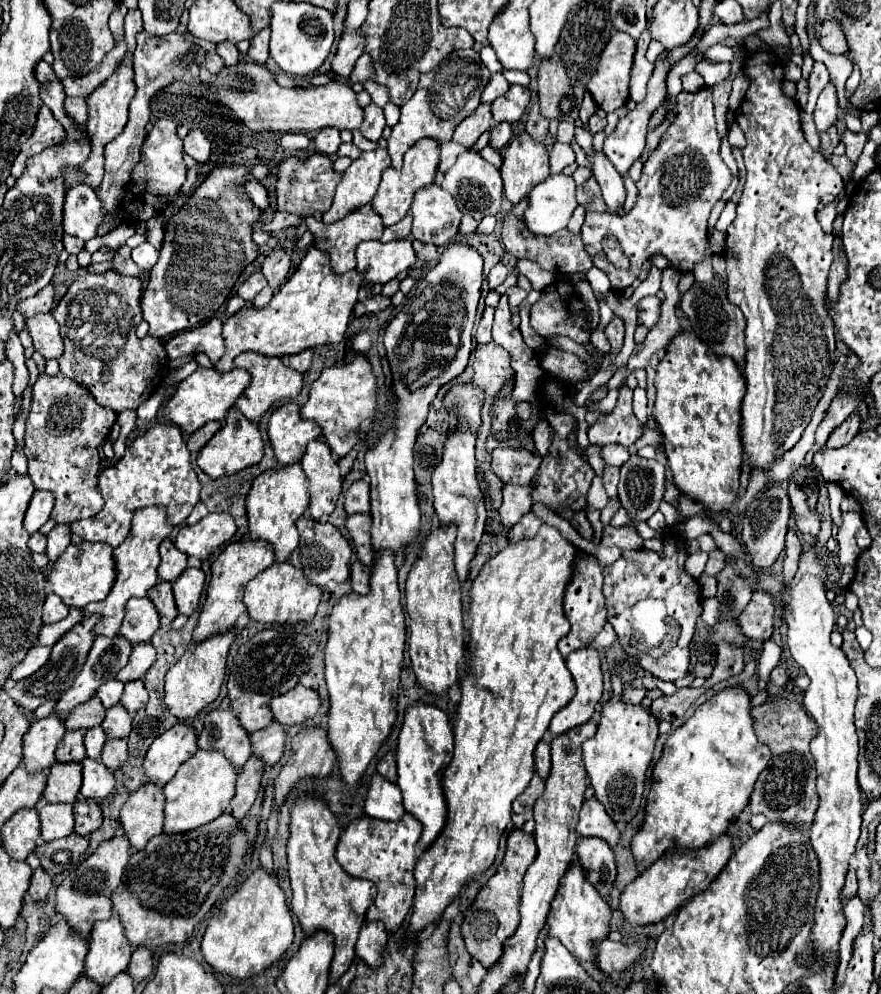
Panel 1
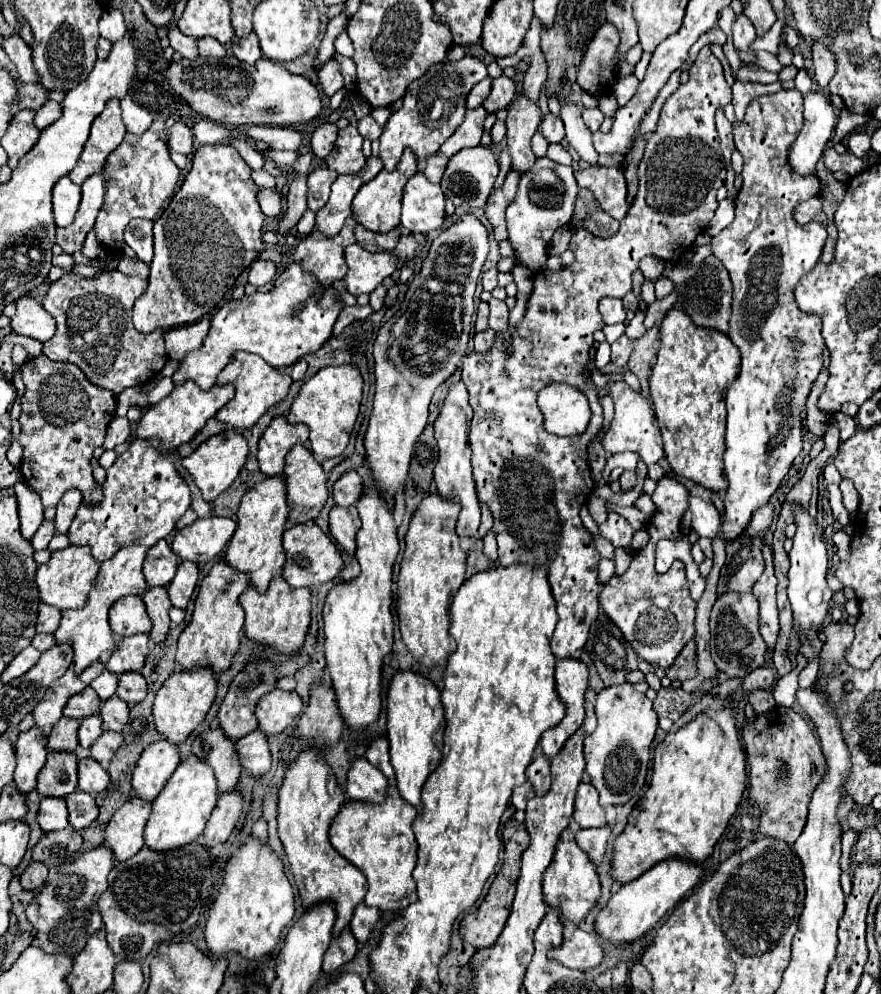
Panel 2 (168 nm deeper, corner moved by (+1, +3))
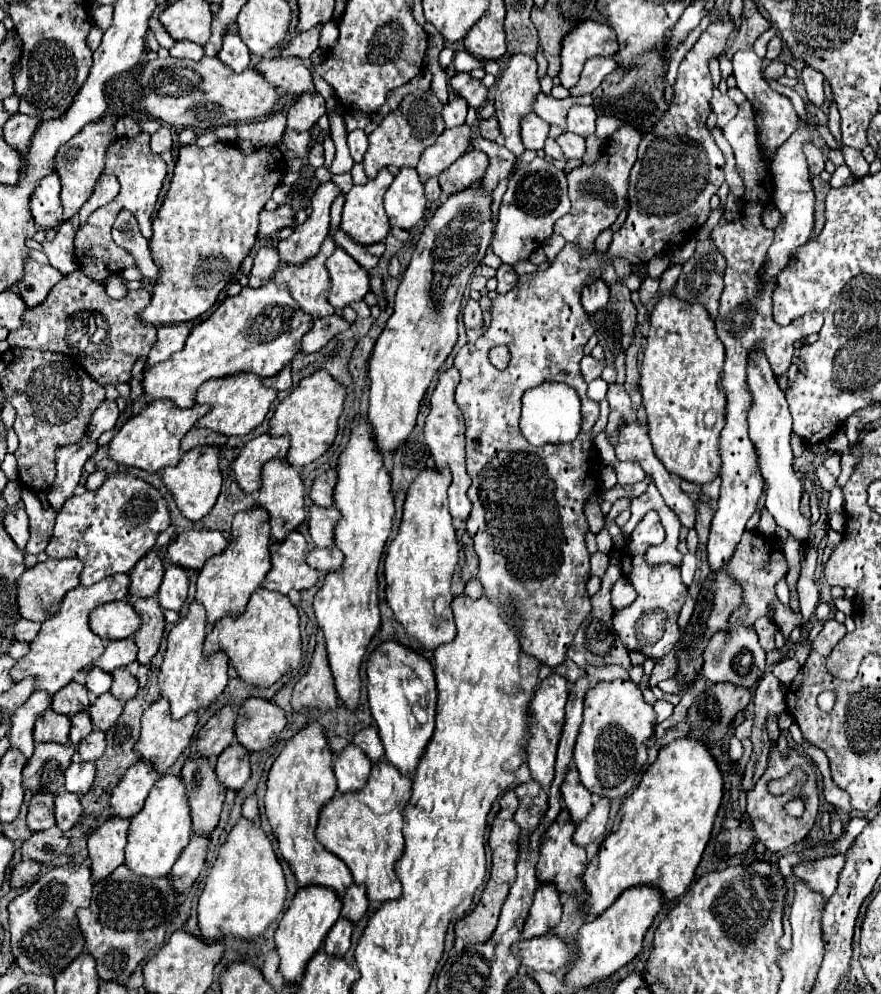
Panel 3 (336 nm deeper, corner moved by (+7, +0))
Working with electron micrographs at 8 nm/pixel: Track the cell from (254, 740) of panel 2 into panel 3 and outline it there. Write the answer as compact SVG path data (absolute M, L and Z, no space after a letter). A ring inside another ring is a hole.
M238 742L230 744L216 758L216 774L226 788L240 790L244 782L250 778L250 752L240 748Z

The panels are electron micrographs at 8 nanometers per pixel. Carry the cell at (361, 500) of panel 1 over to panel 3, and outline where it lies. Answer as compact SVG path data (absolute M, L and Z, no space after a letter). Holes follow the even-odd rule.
M328 470L326 474L318 476L312 490L310 490L310 498L316 506L324 506L330 508L334 502L334 484L338 480L338 472L336 470Z

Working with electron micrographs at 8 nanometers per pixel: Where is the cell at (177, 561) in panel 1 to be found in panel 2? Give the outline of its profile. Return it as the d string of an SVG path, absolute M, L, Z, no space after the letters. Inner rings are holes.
M164 539L150 547L142 569L148 587L166 587L174 579L178 563L178 557L172 553L170 545Z

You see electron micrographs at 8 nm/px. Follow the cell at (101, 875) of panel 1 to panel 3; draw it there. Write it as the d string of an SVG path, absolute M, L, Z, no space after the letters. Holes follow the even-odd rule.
M64 864L40 876L24 894L10 902L8 912L12 954L24 972L58 976L74 958L84 952L86 942L82 930L78 928L76 910L90 904L92 886L92 872L86 864Z

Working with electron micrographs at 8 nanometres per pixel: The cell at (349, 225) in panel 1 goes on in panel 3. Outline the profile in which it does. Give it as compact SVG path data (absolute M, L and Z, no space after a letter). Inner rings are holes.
M326 238L324 244L322 244L322 248L320 248L320 252L318 252L312 260L306 260L306 264L300 264L300 266L296 266L296 264L282 264L280 270L274 274L274 282L288 286L290 294L294 296L294 300L296 300L296 302L300 304L300 308L302 308L306 314L310 314L312 318L334 314L334 308L332 308L332 306L328 304L328 300L326 300L326 292L330 290L330 274L326 272L326 264L324 264L326 258L328 258L330 254L334 254L334 250L336 250L334 238Z

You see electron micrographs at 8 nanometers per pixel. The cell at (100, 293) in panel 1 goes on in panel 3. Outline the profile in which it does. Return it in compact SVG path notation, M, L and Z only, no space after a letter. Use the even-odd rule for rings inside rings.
M82 272L64 276L46 296L46 300L24 314L26 326L8 334L10 346L36 348L58 354L68 354L96 380L100 386L130 382L132 368L138 358L148 358L156 340L156 328L152 324L138 322L138 310L150 302L150 294L144 288L130 290L124 298L110 298L106 284L86 280Z

